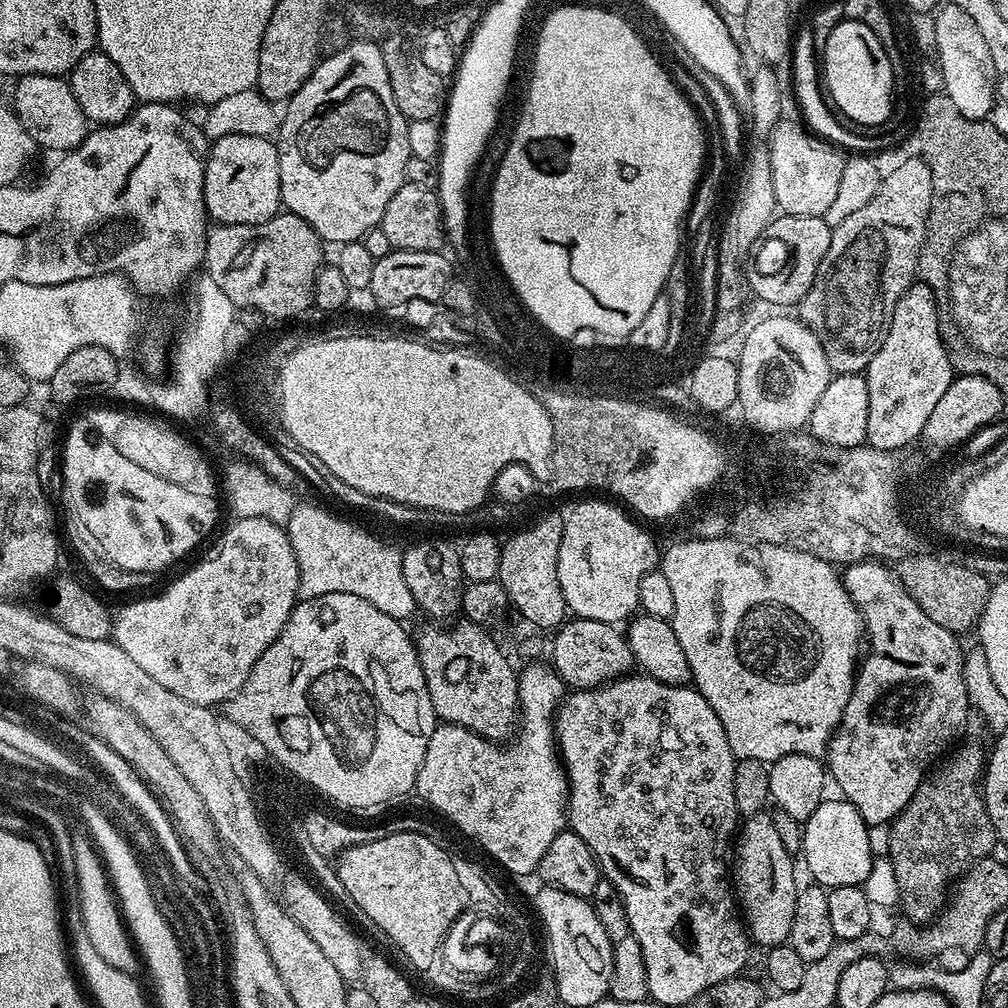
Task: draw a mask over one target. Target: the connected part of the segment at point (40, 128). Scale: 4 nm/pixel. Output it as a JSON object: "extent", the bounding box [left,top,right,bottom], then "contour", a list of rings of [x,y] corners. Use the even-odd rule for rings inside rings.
{"extent":[10,76,90,154],"contour":[[[21,76],[15,84],[16,89],[10,92],[10,103],[30,138],[34,138],[41,149],[49,148],[55,154],[72,152],[88,137],[90,121],[82,114],[82,106],[78,106],[64,76]]]}

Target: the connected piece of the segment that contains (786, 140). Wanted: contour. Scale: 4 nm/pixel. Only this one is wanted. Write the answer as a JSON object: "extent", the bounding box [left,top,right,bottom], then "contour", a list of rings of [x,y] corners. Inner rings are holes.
{"extent":[766,118,846,216],"contour":[[[784,118],[774,125],[767,137],[766,151],[772,167],[779,211],[786,216],[823,216],[833,205],[838,186],[841,185],[842,170],[846,161],[844,156],[840,157],[841,149],[813,134],[803,123],[795,124],[794,121]]]}

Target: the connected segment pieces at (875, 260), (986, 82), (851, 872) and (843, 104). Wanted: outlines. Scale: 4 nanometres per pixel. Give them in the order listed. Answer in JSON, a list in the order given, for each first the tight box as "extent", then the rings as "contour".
[{"extent":[798,154,931,373],"contour":[[[913,154],[909,160],[902,161],[885,175],[866,206],[843,219],[842,224],[832,230],[830,250],[826,250],[826,258],[822,258],[822,266],[818,266],[818,274],[810,290],[800,300],[798,318],[815,334],[818,342],[822,342],[822,350],[833,373],[863,373],[870,358],[878,354],[902,294],[917,279],[920,247],[924,245],[924,235],[928,229],[926,221],[931,201],[930,166],[919,155]]]},{"extent":[931,2,998,120],"contour":[[[944,2],[934,13],[936,25],[931,25],[931,32],[937,35],[937,58],[940,60],[943,95],[958,106],[958,114],[971,120],[988,120],[991,117],[992,103],[996,100],[996,79],[998,73],[994,58],[986,46],[986,38],[978,31],[976,23],[961,8],[951,2]]]},{"extent":[802,798,873,888],"contour":[[[825,798],[810,814],[808,820],[803,821],[803,851],[802,861],[809,867],[815,883],[822,888],[837,888],[838,886],[863,885],[870,874],[873,854],[868,837],[869,825],[854,810],[854,806],[843,798]]]},{"extent":[822,18,894,124],"contour":[[[841,18],[833,25],[822,53],[822,80],[826,85],[826,92],[831,103],[835,107],[836,104],[840,107],[841,117],[849,116],[856,124],[884,124],[891,118],[892,106],[894,107],[894,89],[888,51],[884,49],[874,31],[862,22]]]}]

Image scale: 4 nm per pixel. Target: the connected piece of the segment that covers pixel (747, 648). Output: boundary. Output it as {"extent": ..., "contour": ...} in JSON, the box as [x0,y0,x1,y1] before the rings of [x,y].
{"extent":[662,534,865,762],"contour":[[[731,534],[709,536],[707,539],[685,539],[670,545],[668,549],[665,547],[662,552],[662,571],[670,582],[670,590],[674,590],[674,614],[671,623],[686,652],[692,671],[691,683],[702,694],[702,698],[710,702],[714,714],[718,714],[718,722],[722,722],[722,730],[726,730],[730,750],[736,755],[737,761],[760,759],[771,762],[786,754],[823,757],[828,751],[833,732],[840,725],[846,702],[850,702],[858,671],[858,657],[862,652],[862,637],[865,635],[864,620],[854,606],[850,594],[844,589],[841,573],[833,565],[822,562],[822,558],[814,558],[814,554],[806,554],[802,550],[786,546],[757,544],[755,540],[738,540]]]}

